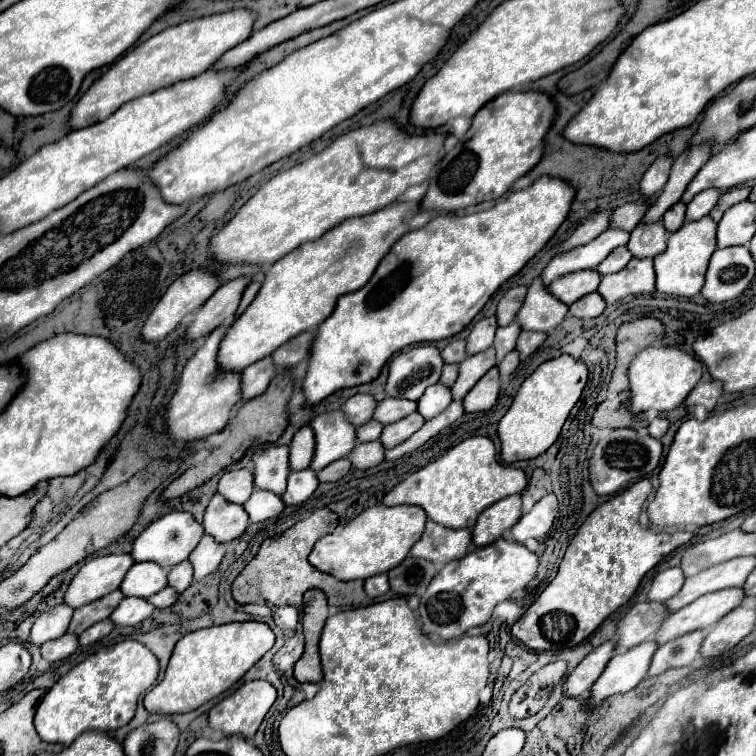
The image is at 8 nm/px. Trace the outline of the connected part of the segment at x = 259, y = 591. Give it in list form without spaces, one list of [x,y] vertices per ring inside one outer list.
[[[328,507],[314,511],[308,519],[298,521],[294,527],[284,531],[278,537],[262,541],[256,557],[244,567],[244,571],[236,577],[232,585],[232,595],[238,603],[254,603],[258,597],[264,601],[282,607],[282,605],[292,605],[298,611],[302,611],[302,595],[308,589],[322,589],[330,601],[330,605],[346,607],[346,605],[364,605],[366,603],[366,593],[364,593],[364,581],[350,581],[342,583],[336,577],[318,571],[308,563],[308,555],[314,547],[314,543],[324,537],[326,533],[332,533],[338,525],[336,513],[332,513]]]

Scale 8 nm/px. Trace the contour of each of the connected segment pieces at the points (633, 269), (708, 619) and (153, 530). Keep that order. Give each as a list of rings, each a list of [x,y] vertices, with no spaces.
[[[632,259],[622,271],[604,275],[598,287],[602,299],[612,305],[624,297],[652,293],[654,287],[654,265],[652,259]]]
[[[726,589],[726,591],[708,593],[708,595],[692,601],[684,609],[670,613],[664,619],[664,623],[660,625],[660,629],[656,631],[654,641],[660,647],[672,639],[678,639],[678,637],[690,633],[690,631],[708,629],[716,621],[720,621],[728,611],[738,607],[742,603],[742,599],[744,599],[742,589]]]
[[[170,511],[164,517],[152,521],[132,543],[132,559],[134,561],[154,561],[158,565],[162,565],[164,569],[170,569],[172,565],[178,565],[182,561],[188,559],[188,555],[192,553],[192,549],[198,545],[198,541],[202,539],[204,529],[202,525],[186,511]]]

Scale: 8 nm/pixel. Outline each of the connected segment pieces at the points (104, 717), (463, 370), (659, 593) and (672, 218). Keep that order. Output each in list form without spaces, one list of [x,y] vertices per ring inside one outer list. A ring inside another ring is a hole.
[[[120,641],[116,645],[96,651],[94,655],[86,657],[82,663],[72,667],[64,677],[60,677],[56,681],[56,685],[44,695],[42,703],[38,705],[36,719],[34,719],[38,735],[48,743],[62,743],[68,747],[84,731],[94,729],[94,731],[108,733],[108,731],[124,727],[134,717],[140,693],[144,693],[148,687],[152,687],[156,683],[158,671],[160,671],[160,667],[158,667],[156,655],[138,641]]]
[[[486,349],[484,353],[466,357],[460,365],[458,365],[458,379],[456,383],[450,387],[452,391],[452,399],[464,399],[464,395],[478,383],[478,379],[496,365],[494,359],[494,349]]]
[[[670,567],[660,571],[652,581],[652,587],[648,591],[648,601],[656,601],[656,603],[668,601],[680,591],[682,583],[684,583],[684,573],[680,567]]]
[[[678,201],[674,207],[670,207],[662,217],[662,223],[664,223],[666,231],[672,233],[672,231],[680,229],[682,223],[684,223],[684,213],[686,213],[686,205],[682,201]]]

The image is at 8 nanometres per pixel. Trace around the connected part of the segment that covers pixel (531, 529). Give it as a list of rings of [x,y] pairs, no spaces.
[[[550,493],[546,497],[542,497],[530,513],[526,513],[514,527],[512,527],[512,537],[518,541],[518,543],[524,543],[526,539],[530,537],[544,537],[554,519],[558,515],[558,501],[556,501],[556,495]]]

